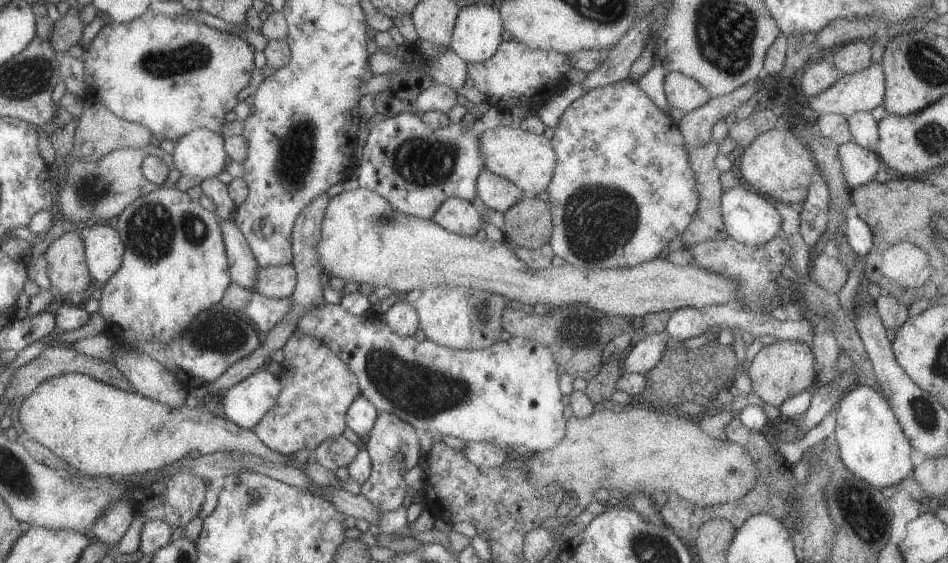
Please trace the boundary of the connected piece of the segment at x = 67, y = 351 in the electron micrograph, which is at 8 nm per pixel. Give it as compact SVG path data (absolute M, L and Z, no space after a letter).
M53 340L50 345L39 354L39 356L31 359L28 364L20 366L20 368L12 373L13 375L11 375L11 378L1 396L1 402L8 402L6 409L7 413L10 411L11 402L16 396L21 395L26 397L33 392L33 389L40 382L67 373L81 373L90 376L91 378L96 378L98 381L114 386L115 388L127 392L135 392L133 385L119 372L119 369L111 361L104 361L100 358L75 353L72 349L72 344L58 346L55 340Z

